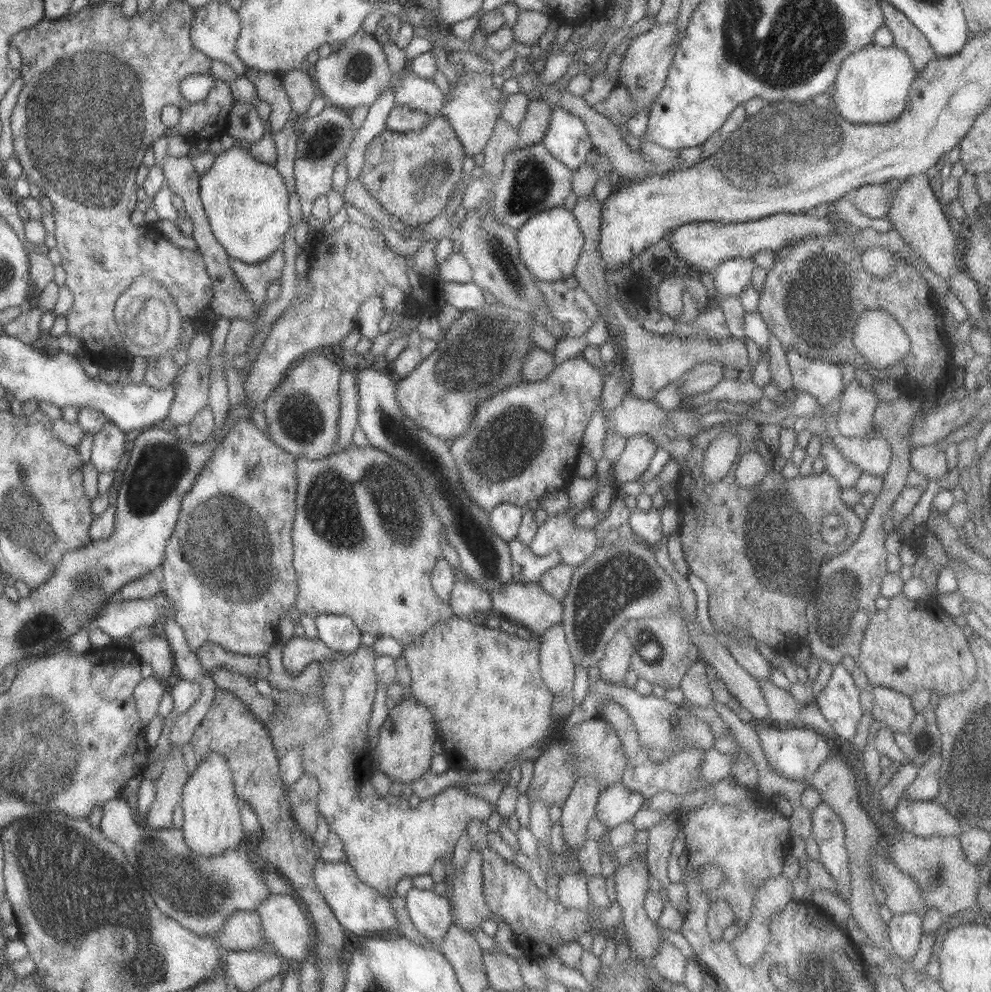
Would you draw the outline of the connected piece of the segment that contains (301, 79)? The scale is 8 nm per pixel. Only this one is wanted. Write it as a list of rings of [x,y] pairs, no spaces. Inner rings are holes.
[[[299,68],[278,75],[287,93],[293,117],[302,118],[317,97],[315,83],[307,71]]]

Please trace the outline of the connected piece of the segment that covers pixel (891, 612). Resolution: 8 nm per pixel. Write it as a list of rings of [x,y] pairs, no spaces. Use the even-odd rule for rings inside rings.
[[[902,594],[889,599],[886,610],[876,610],[866,623],[863,638],[859,641],[859,653],[853,659],[865,674],[871,685],[884,686],[908,697],[921,689],[927,693],[935,692],[939,696],[961,692],[975,677],[975,658],[969,650],[969,644],[963,636],[963,630],[953,619],[943,615],[929,600],[908,600]]]

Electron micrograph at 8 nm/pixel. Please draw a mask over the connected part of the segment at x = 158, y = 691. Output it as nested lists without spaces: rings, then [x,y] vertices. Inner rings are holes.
[[[149,675],[149,677],[142,678],[139,683],[133,687],[132,697],[135,701],[135,711],[139,717],[139,723],[147,725],[147,722],[157,715],[159,706],[159,699],[165,692],[164,683],[159,679]]]

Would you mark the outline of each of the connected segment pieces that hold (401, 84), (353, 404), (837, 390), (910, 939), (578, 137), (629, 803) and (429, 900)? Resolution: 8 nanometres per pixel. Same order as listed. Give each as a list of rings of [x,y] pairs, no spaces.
[[[409,72],[399,78],[393,94],[395,108],[403,106],[423,112],[429,118],[439,115],[446,104],[445,95],[432,80],[419,78]]]
[[[343,368],[338,380],[337,444],[331,453],[339,453],[352,444],[351,436],[357,426],[356,373]]]
[[[793,349],[784,351],[784,354],[795,391],[811,395],[821,408],[840,396],[845,387],[841,380],[840,364],[824,359],[809,359]]]
[[[911,911],[892,915],[886,925],[886,934],[892,950],[899,959],[911,960],[918,950],[922,918]]]
[[[560,107],[551,108],[549,127],[540,142],[553,158],[575,171],[585,161],[592,144],[579,118]]]
[[[620,781],[599,791],[596,800],[595,817],[607,830],[619,826],[641,808],[644,798],[638,792],[627,790]]]
[[[411,887],[403,896],[413,927],[429,942],[438,945],[451,924],[449,901],[431,890]]]

